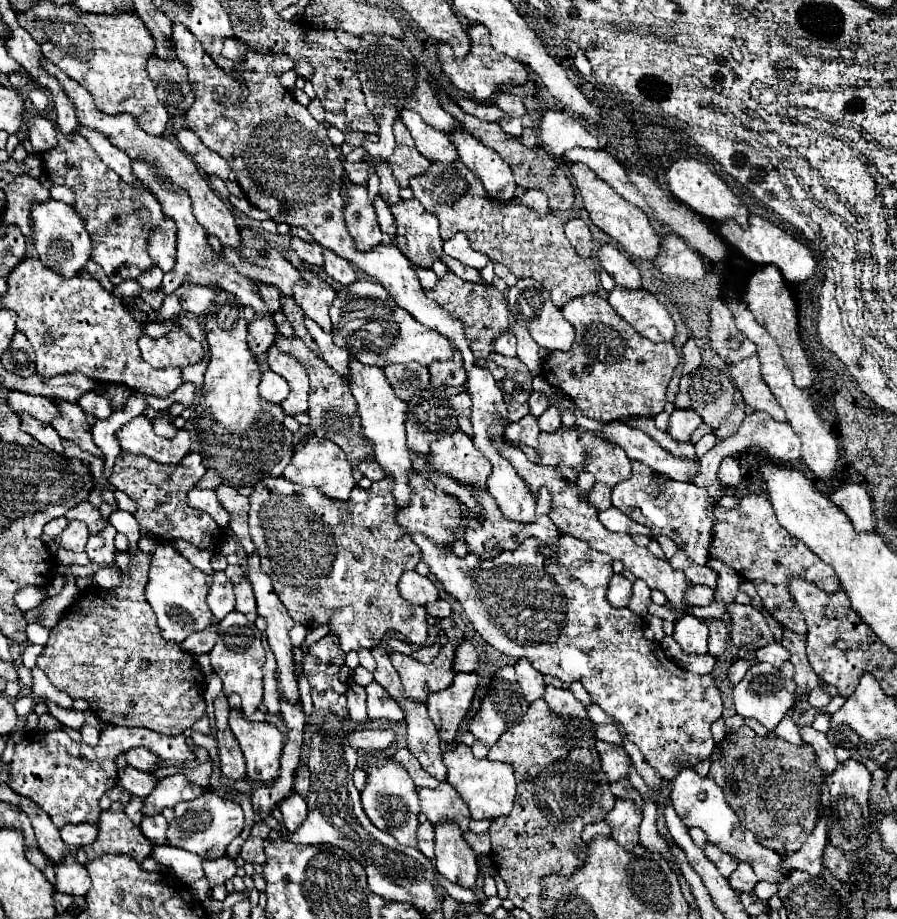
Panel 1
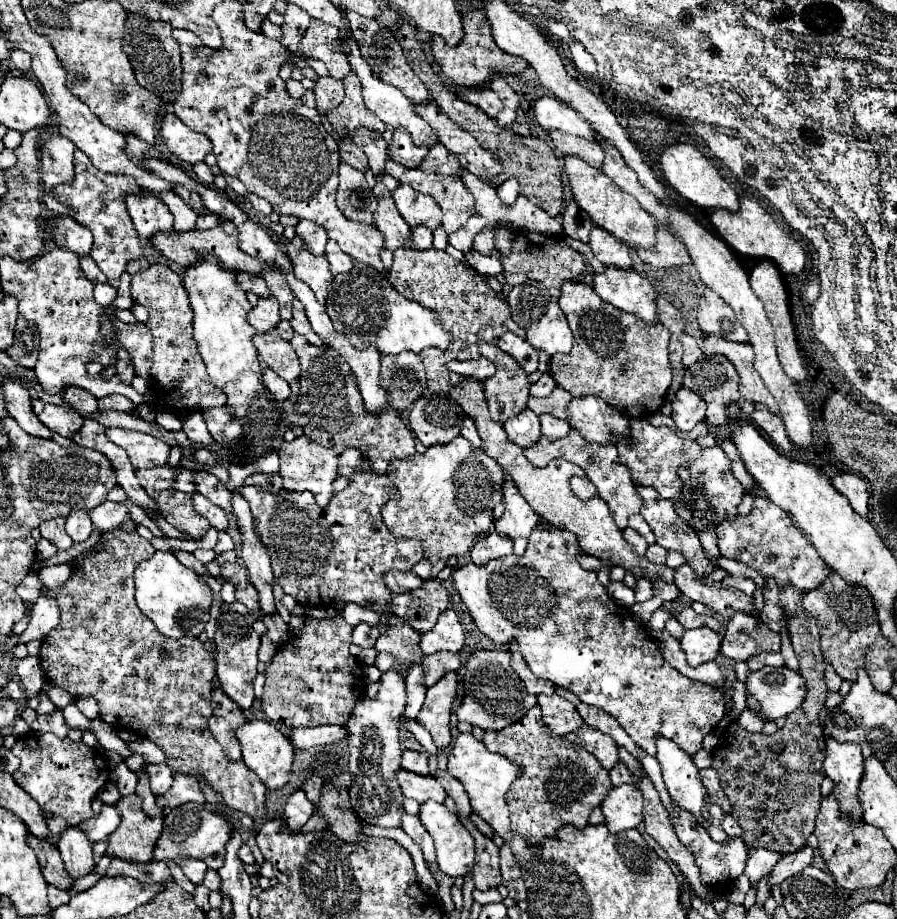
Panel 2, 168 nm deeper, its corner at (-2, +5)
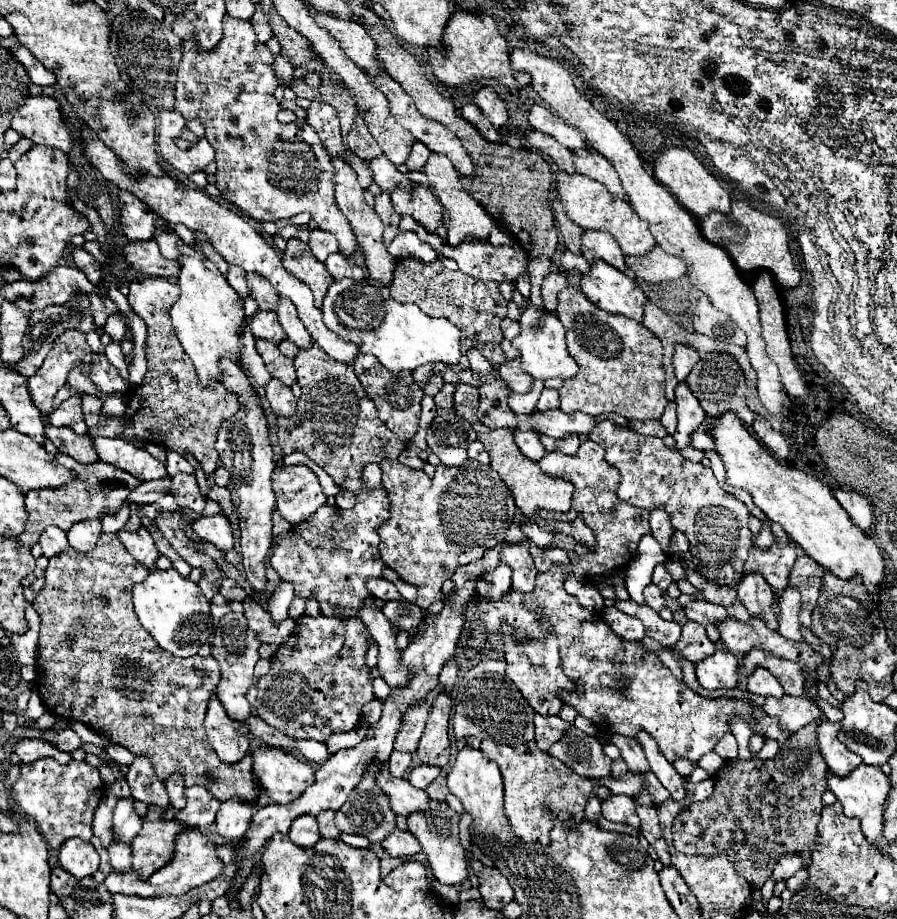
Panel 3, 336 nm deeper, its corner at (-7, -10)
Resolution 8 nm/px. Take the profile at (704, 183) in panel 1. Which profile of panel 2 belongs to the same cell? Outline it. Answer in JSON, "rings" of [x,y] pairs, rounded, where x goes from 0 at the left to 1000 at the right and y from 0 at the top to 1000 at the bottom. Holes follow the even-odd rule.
{"rings":[[[751,157],[751,159],[747,159],[736,170],[736,178],[738,178],[738,187],[740,187],[740,194],[745,196],[745,200],[760,215],[769,218],[771,222],[776,222],[780,226],[792,226],[792,229],[798,229],[798,226],[807,226],[807,229],[814,229],[814,231],[825,229],[823,211],[803,192],[800,183],[787,170],[783,170],[774,159],[769,159],[769,157]]]}

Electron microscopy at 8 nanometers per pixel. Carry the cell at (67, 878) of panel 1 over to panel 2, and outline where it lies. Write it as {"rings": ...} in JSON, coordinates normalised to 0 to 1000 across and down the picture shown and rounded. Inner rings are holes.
{"rings":[[[85,899],[69,905],[67,916],[65,916],[65,925],[69,929],[74,949],[78,951],[80,958],[94,955],[103,949],[103,945],[105,945],[103,918],[96,912],[96,908],[89,905]]]}

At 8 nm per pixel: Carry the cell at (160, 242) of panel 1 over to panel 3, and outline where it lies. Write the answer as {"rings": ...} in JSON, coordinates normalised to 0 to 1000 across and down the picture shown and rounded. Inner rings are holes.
{"rings":[[[133,208],[133,243],[144,262],[166,262],[173,254],[173,238],[168,225],[157,221],[144,208]]]}

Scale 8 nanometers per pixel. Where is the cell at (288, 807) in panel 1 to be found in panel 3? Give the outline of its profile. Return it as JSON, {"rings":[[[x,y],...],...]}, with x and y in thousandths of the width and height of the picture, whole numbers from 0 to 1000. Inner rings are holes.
{"rings":[[[347,887],[331,889],[322,902],[322,913],[333,922],[349,922],[358,913],[353,893]]]}

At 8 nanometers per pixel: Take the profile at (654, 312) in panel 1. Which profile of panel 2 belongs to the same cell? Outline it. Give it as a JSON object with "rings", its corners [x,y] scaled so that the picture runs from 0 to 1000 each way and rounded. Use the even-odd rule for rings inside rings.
{"rings":[[[676,292],[662,300],[664,320],[678,331],[713,344],[722,353],[734,353],[731,316],[709,294]]]}

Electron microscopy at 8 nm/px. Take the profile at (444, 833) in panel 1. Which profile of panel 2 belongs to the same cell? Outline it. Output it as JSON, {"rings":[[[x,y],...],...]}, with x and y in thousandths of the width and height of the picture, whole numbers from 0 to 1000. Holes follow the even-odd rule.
{"rings":[[[475,873],[468,877],[468,892],[484,912],[486,936],[499,953],[520,953],[528,940],[528,912],[508,886],[495,875]]]}

